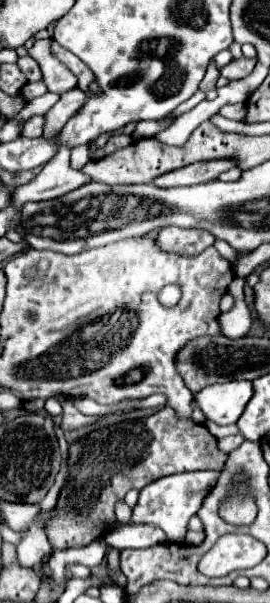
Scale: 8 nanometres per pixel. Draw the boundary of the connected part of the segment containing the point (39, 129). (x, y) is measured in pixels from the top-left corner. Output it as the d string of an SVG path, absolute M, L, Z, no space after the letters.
M34 116L25 122L25 128L23 128L23 136L27 138L37 138L37 136L42 136L44 128L44 116Z

